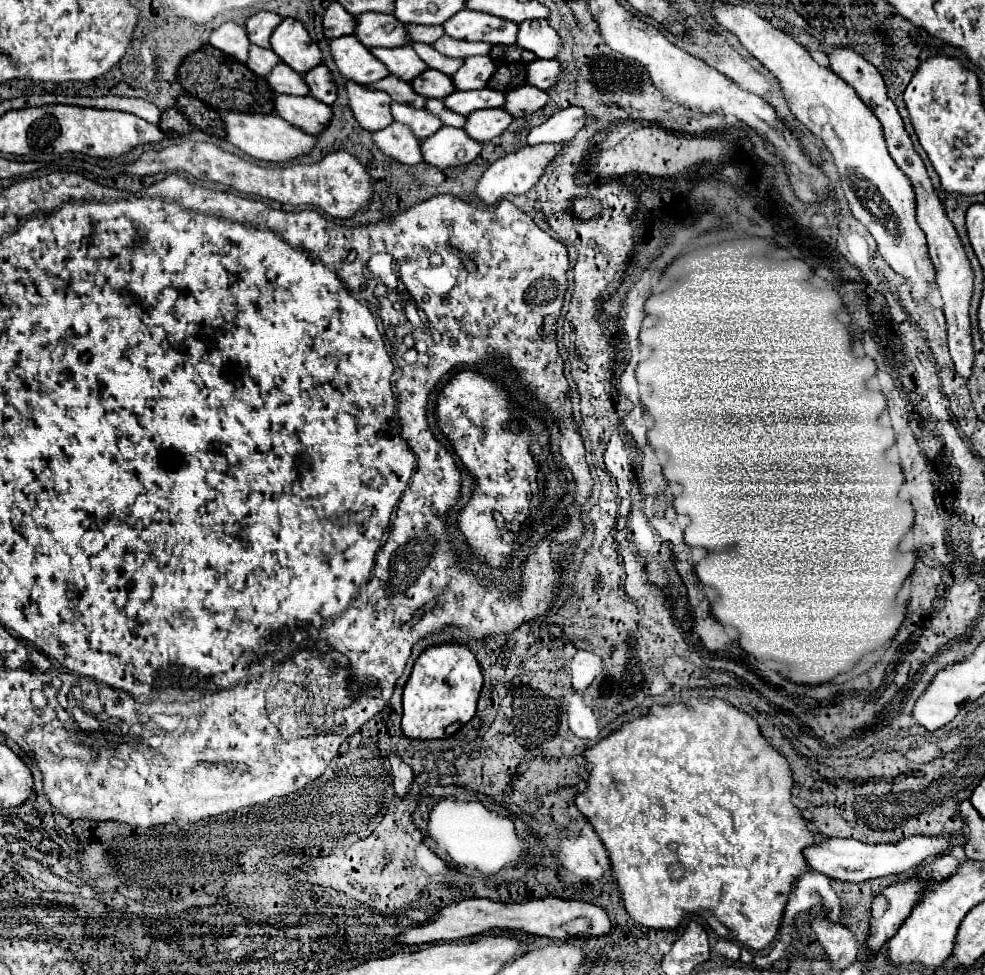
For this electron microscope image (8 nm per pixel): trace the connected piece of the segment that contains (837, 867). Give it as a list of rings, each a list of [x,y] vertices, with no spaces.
[[[911,836],[899,844],[863,844],[853,838],[827,838],[819,844],[807,846],[807,850],[803,854],[805,854],[807,864],[813,870],[817,870],[829,878],[843,880],[843,882],[863,882],[869,878],[903,874],[929,856],[949,852],[953,846],[955,846],[955,838],[947,838],[947,836],[939,836],[939,838]]]

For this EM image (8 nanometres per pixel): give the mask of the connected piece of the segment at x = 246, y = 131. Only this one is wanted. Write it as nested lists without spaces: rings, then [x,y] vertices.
[[[219,110],[219,116],[225,124],[227,140],[237,146],[241,152],[249,154],[257,160],[267,162],[285,162],[295,156],[307,154],[311,150],[311,144],[315,144],[315,136],[307,136],[305,132],[299,132],[299,128],[287,124],[279,114],[247,114],[247,112],[231,112],[231,110]]]

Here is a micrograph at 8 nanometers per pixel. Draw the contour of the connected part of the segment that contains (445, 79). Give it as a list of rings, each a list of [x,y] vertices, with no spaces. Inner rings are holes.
[[[435,70],[421,72],[411,82],[411,86],[423,98],[445,98],[451,92],[455,92],[455,88],[451,86],[451,76],[443,76],[441,72],[435,72]]]

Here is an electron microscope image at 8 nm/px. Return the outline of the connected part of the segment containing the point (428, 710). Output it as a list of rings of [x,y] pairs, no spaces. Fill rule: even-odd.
[[[447,642],[425,648],[405,684],[401,720],[403,732],[409,738],[445,738],[447,726],[465,724],[475,716],[481,686],[481,664],[465,644]]]

